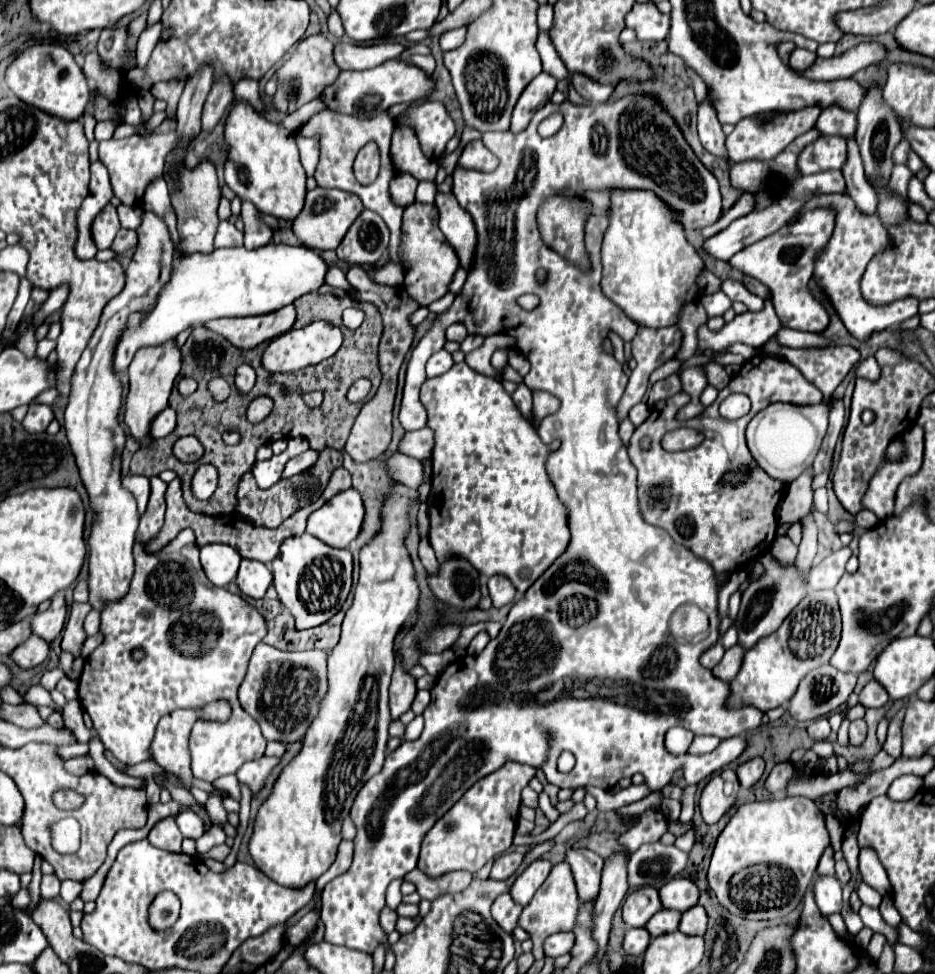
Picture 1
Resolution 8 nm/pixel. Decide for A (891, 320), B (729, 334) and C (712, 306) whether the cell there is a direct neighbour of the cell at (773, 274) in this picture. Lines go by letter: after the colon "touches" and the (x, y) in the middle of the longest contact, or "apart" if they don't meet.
A: touches (830, 236)
B: touches (775, 311)
C: apart

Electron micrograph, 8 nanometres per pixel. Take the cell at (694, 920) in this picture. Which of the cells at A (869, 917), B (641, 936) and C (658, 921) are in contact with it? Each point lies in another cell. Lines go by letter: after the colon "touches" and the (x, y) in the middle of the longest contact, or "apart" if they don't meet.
A: apart
B: apart
C: touches (679, 921)

